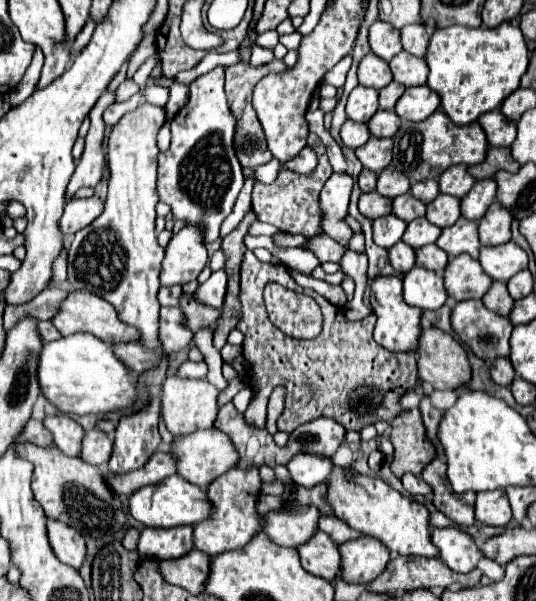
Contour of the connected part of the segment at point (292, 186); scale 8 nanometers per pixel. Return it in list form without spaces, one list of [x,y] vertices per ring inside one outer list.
[[[309,134],[307,146],[313,148],[317,158],[319,158],[317,168],[309,174],[297,174],[291,170],[281,170],[275,182],[255,184],[255,188],[253,188],[253,210],[257,212],[257,218],[261,222],[273,224],[283,232],[315,236],[319,232],[319,224],[321,224],[321,210],[317,206],[317,196],[319,196],[323,184],[327,182],[327,178],[333,174],[333,170],[331,170],[331,164],[327,160],[325,146],[317,134]]]

